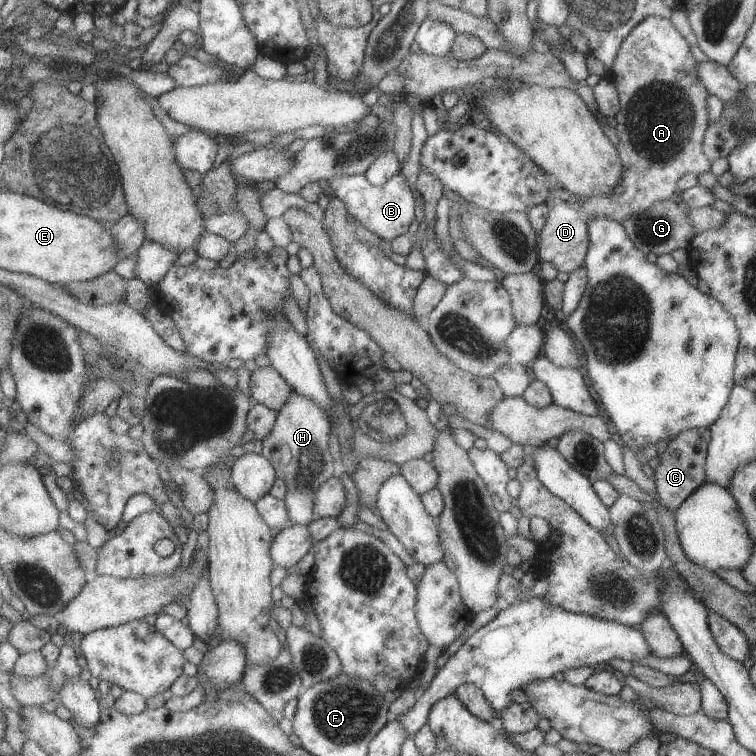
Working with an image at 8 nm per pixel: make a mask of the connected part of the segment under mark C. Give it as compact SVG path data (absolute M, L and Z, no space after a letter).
M694 428L679 431L668 441L658 457L654 468L654 486L667 510L677 508L701 483L705 481L706 448L710 439L708 428Z

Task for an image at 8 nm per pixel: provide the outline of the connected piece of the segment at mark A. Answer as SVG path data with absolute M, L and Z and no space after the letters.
M657 15L643 17L643 20L640 20L623 39L611 66L607 69L608 77L606 77L618 94L619 110L610 119L610 124L613 124L617 132L616 149L622 171L618 183L606 195L580 197L578 212L584 221L595 217L607 217L621 224L630 216L666 201L675 192L676 182L684 174L709 173L710 162L701 150L709 123L705 107L705 98L709 94L698 77L698 62L693 59L689 47L690 45L673 27L671 21Z

